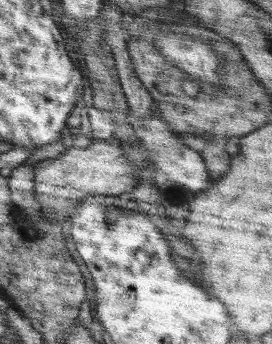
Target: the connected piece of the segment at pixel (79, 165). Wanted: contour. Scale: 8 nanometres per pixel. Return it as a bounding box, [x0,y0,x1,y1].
[33,138,139,215]

